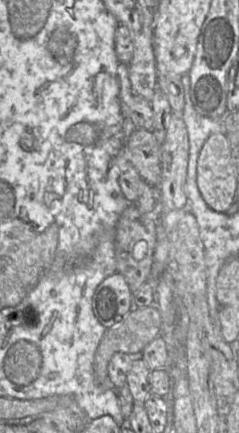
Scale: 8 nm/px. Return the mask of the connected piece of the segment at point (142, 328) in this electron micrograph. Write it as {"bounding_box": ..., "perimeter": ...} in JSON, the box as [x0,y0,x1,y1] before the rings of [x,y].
{"bounding_box":[94,304,161,389],"perimeter":[[[151,304],[144,308],[133,308],[123,320],[107,329],[94,359],[98,385],[114,389],[108,376],[108,364],[114,353],[141,353],[150,342],[160,336],[161,325],[159,311]]]}

